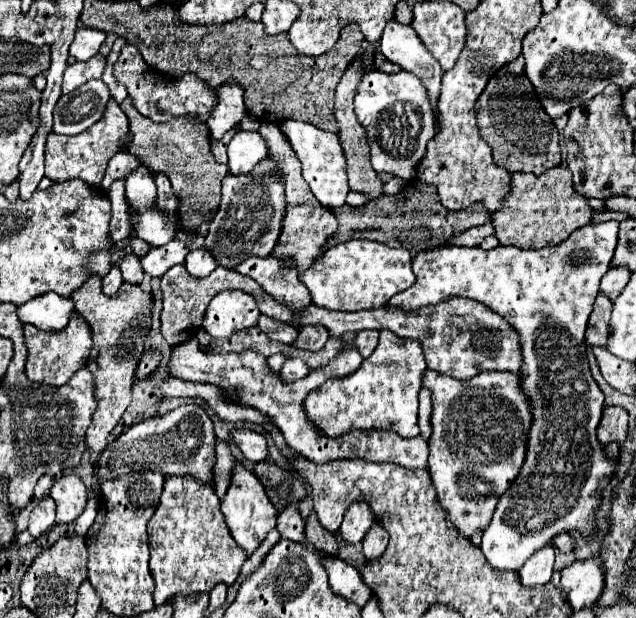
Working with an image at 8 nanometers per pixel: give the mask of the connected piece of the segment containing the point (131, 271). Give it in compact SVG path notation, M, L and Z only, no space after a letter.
M126 255L126 257L122 257L116 265L120 267L124 281L128 281L128 283L140 283L140 281L142 281L144 271L142 271L140 261L136 259L136 255Z

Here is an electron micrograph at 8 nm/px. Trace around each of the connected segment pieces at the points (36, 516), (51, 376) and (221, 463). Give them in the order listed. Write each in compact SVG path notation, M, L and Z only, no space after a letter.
M50 497L38 501L38 505L34 507L34 511L30 513L30 525L28 531L32 533L34 539L40 539L42 535L46 535L52 527L54 527L56 519L54 519L54 503Z
M72 311L72 317L62 331L42 331L42 329L26 323L24 339L26 339L26 349L28 349L26 377L30 381L38 381L38 383L46 383L46 385L62 385L80 367L86 365L90 347L92 347L92 329L90 329L90 323L80 313Z
M218 441L216 443L216 465L214 465L214 491L216 495L222 499L230 487L230 481L232 481L232 471L234 471L234 465L236 465L236 457L234 453L230 451L228 443L224 441Z

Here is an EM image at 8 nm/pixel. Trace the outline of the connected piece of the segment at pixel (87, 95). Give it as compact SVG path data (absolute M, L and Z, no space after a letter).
M88 81L76 91L62 95L54 111L54 133L76 135L98 121L110 101L104 81Z

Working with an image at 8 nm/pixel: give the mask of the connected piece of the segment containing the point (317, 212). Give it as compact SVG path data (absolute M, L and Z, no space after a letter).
M266 121L260 125L258 133L266 141L268 157L274 161L274 165L278 169L278 177L284 179L284 191L286 191L286 213L284 213L282 233L280 233L280 239L274 247L272 255L280 255L280 259L292 259L292 263L296 263L296 271L300 273L300 271L306 271L308 267L312 267L312 263L316 263L316 259L320 259L320 255L324 253L324 247L328 243L328 237L338 227L338 219L336 219L336 215L332 215L332 211L328 207L324 207L312 195L308 183L304 183L300 159L296 159L294 149L292 149L290 141L284 137L284 133L280 131L280 127L276 123Z

